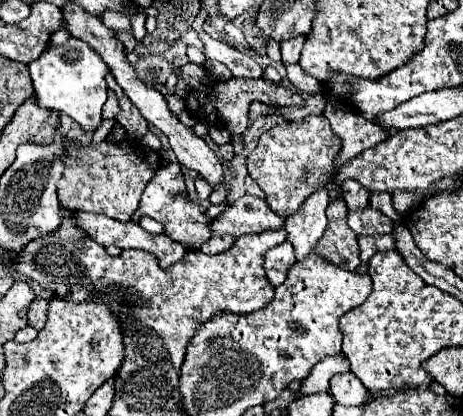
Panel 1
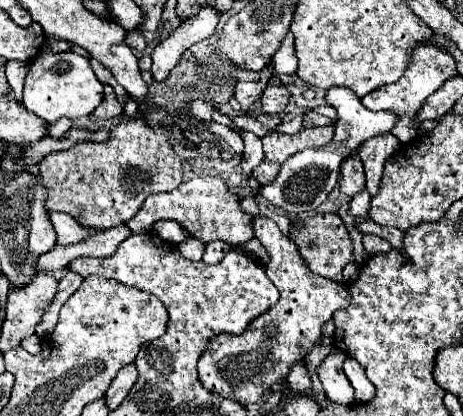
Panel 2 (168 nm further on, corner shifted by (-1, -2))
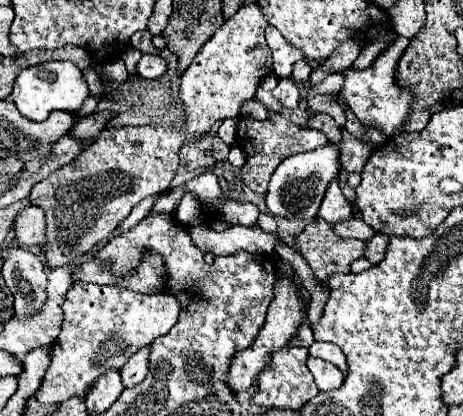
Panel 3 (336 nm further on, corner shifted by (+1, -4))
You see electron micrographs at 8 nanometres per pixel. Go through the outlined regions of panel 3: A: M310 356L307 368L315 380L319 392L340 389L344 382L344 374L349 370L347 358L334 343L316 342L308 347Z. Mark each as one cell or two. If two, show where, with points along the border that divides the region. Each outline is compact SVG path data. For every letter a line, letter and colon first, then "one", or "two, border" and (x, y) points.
A: two, border (310, 356), (313, 355), (327, 360), (344, 373)

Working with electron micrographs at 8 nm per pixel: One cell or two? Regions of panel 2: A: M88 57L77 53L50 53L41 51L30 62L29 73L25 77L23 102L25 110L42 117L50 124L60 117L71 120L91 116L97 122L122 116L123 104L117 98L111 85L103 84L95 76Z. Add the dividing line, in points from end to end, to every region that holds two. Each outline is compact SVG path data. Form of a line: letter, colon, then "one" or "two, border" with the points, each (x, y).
A: two, border (104, 84), (102, 98), (92, 111), (91, 116)

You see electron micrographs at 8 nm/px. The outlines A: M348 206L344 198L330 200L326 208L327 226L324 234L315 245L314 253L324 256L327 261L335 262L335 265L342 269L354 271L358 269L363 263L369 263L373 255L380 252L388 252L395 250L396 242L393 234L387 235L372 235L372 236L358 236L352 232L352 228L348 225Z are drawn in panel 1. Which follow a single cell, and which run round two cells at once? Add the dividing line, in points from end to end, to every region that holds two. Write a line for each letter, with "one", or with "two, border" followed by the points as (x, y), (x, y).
A: two, border (358, 236), (359, 257), (363, 261)

